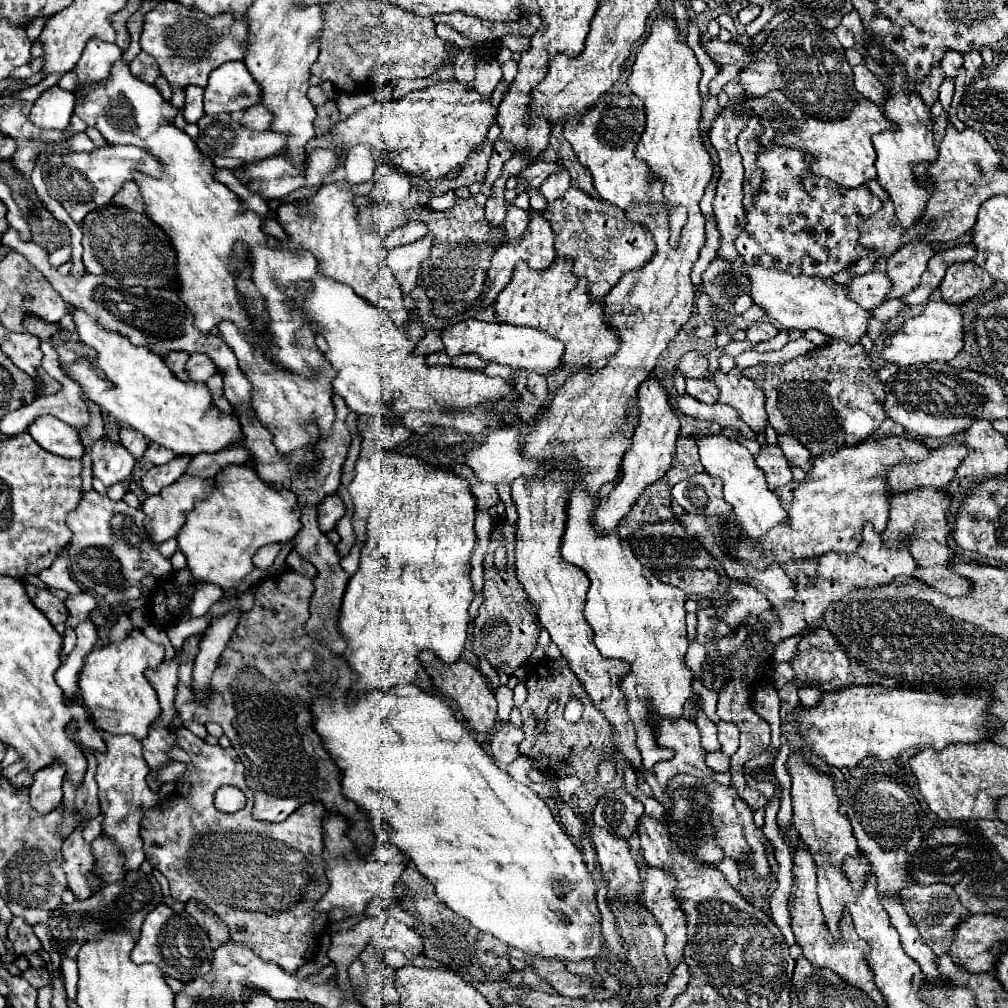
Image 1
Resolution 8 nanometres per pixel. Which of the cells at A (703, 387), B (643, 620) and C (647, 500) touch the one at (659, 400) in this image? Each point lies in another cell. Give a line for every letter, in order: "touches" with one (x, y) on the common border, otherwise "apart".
A: apart
B: touches (593, 527)
C: touches (633, 506)

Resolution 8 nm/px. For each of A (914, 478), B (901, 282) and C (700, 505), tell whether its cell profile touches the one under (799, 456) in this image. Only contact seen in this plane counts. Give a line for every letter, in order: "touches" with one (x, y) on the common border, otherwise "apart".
A: apart
B: apart
C: apart

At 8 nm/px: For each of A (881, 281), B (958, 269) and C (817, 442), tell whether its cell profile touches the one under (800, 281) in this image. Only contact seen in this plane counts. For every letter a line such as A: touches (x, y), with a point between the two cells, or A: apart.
A: touches (854, 300)
B: apart
C: touches (843, 340)

